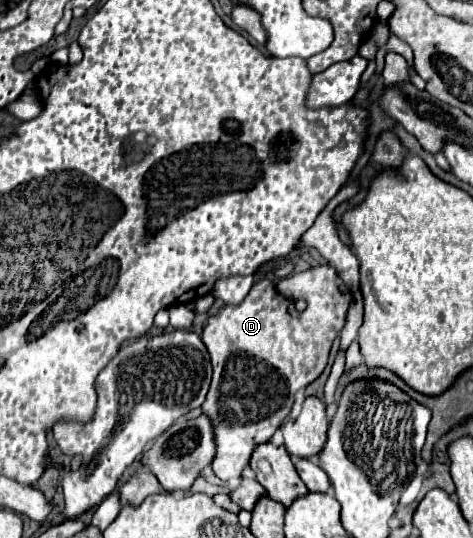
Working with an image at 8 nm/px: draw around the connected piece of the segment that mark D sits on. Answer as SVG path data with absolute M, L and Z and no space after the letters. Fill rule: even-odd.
M321 265L310 268L305 273L291 275L277 283L277 289L271 279L257 279L247 293L247 297L239 305L223 305L215 315L207 319L203 329L203 343L211 355L213 363L213 383L209 395L203 403L203 413L211 415L215 423L215 441L217 441L217 457L213 463L213 471L221 481L241 479L243 469L249 465L249 459L257 445L267 443L273 433L281 427L283 419L289 415L295 393L309 383L313 383L325 369L331 343L335 335L343 329L347 309L353 301L349 287L339 279L333 267ZM311 295L307 309L299 313L291 299L305 299Z

